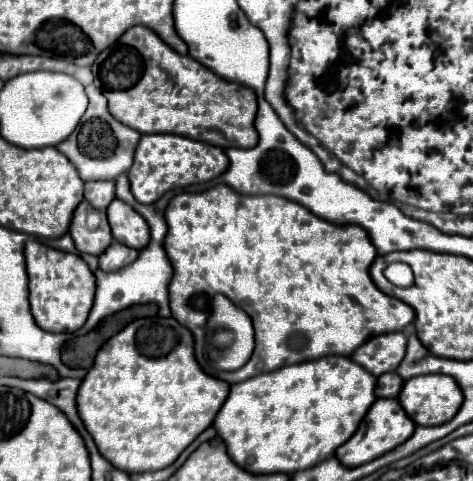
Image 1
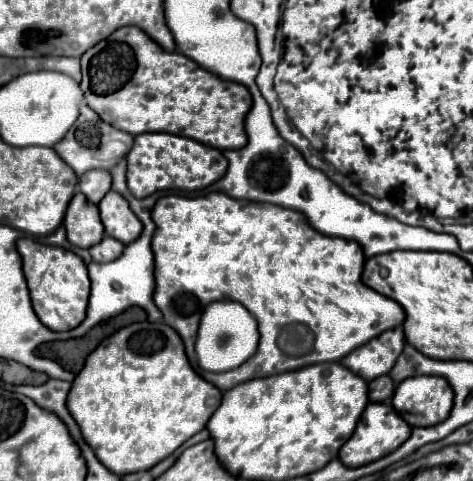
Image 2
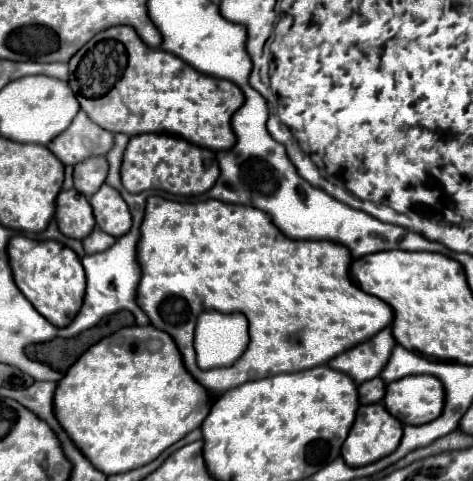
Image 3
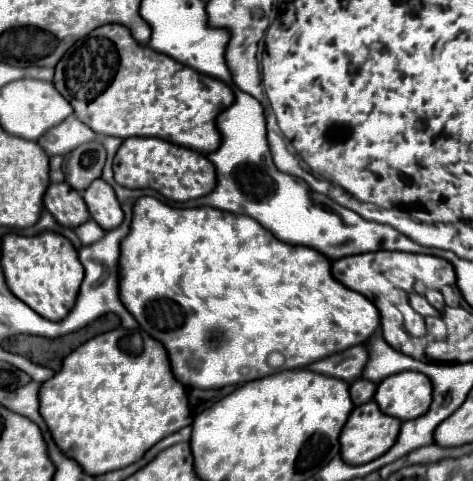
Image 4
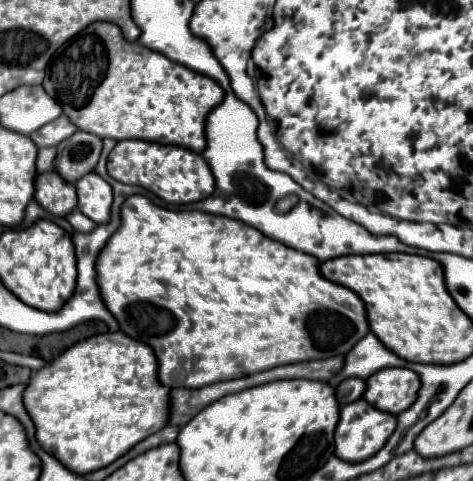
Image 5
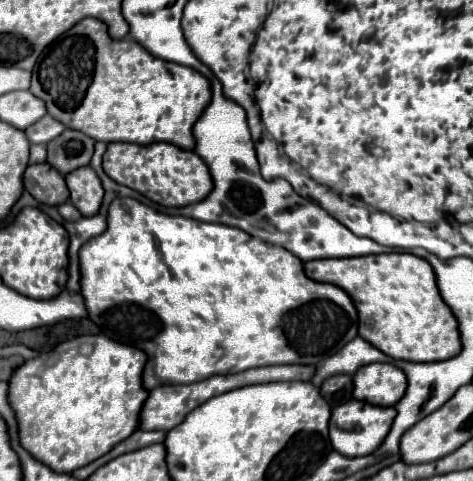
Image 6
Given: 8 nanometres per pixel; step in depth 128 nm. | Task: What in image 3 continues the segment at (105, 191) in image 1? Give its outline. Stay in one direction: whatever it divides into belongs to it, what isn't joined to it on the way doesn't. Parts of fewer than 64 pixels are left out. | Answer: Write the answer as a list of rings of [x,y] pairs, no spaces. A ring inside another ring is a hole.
[[[88,156],[80,164],[74,164],[74,188],[90,198],[106,180],[108,162],[106,156]]]

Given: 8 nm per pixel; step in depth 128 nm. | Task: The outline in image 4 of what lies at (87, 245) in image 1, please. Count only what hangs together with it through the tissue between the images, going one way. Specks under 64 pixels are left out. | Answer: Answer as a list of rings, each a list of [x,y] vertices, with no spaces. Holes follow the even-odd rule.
[[[66,182],[50,184],[44,192],[42,204],[56,218],[56,222],[68,228],[76,228],[88,218],[88,210],[80,192],[76,192]]]

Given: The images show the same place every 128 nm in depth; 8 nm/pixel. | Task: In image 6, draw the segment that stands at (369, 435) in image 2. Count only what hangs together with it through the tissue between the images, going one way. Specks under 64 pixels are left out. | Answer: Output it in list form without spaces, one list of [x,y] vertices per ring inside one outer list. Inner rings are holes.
[[[348,400],[346,404],[340,404],[332,410],[330,418],[330,442],[336,452],[356,458],[356,456],[368,456],[372,454],[388,434],[392,422],[396,418],[394,406],[374,406],[362,400]]]

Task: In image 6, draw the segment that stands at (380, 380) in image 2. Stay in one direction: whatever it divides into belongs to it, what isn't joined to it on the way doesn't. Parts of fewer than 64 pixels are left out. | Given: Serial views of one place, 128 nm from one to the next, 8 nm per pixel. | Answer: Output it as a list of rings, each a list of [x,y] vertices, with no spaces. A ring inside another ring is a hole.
[[[330,376],[320,384],[320,394],[334,408],[336,404],[344,404],[352,400],[352,378],[350,376]]]

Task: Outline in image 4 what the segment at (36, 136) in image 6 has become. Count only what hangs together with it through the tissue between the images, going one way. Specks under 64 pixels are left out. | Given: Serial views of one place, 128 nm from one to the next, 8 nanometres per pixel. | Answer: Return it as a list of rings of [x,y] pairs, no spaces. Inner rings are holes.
[[[68,116],[64,124],[58,124],[56,128],[52,128],[52,132],[46,132],[46,136],[40,136],[38,144],[44,148],[48,156],[54,156],[54,154],[64,156],[76,146],[90,142],[94,138],[96,134],[86,124],[82,124],[76,116]]]

